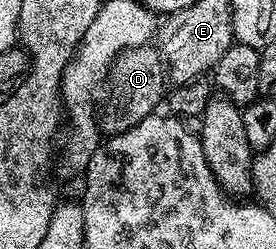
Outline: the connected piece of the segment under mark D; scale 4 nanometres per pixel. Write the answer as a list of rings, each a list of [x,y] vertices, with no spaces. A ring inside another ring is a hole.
[[[155,45],[139,46],[121,52],[112,64],[106,83],[106,93],[103,95],[104,102],[102,98],[102,105],[98,110],[98,125],[101,135],[121,134],[134,128],[134,124],[152,117],[157,113],[159,106],[156,105],[159,102],[161,105],[165,101],[164,85],[169,85],[169,82],[164,57],[160,55],[159,49]]]

